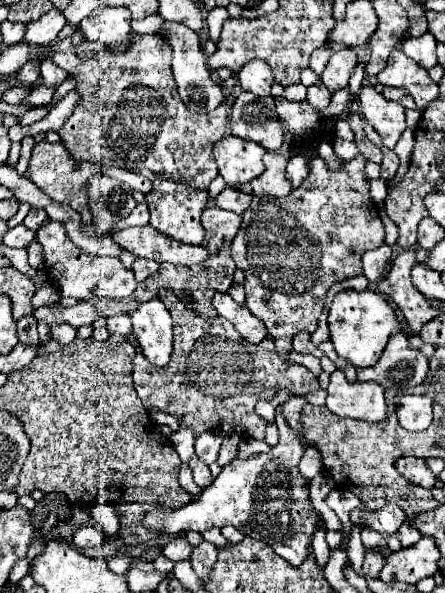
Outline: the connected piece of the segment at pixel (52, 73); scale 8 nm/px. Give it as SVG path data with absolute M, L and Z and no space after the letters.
M51 60L41 62L41 80L45 86L59 86L63 80L67 80L67 72L59 66L55 66Z

